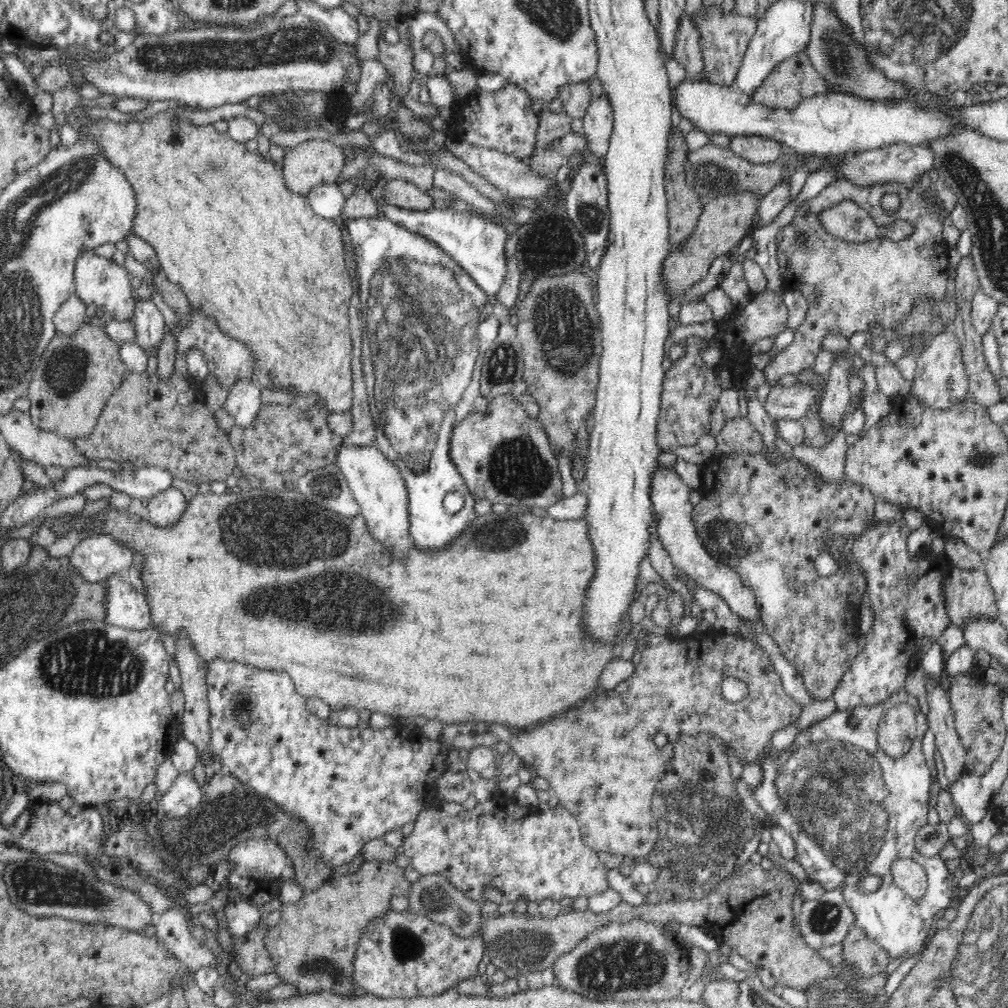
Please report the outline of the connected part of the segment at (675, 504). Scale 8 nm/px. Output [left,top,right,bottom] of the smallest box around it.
[650,462,761,620]

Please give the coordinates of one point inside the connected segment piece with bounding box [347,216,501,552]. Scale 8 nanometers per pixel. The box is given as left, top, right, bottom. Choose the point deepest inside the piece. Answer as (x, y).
(429, 325)

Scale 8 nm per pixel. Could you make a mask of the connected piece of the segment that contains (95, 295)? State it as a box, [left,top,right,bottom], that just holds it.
[74,249,137,320]

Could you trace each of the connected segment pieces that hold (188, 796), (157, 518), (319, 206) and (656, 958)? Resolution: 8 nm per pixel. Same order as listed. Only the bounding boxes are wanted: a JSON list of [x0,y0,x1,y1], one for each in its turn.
[[160,772,203,819],[147,487,187,528],[308,183,345,220],[552,919,690,1001]]

